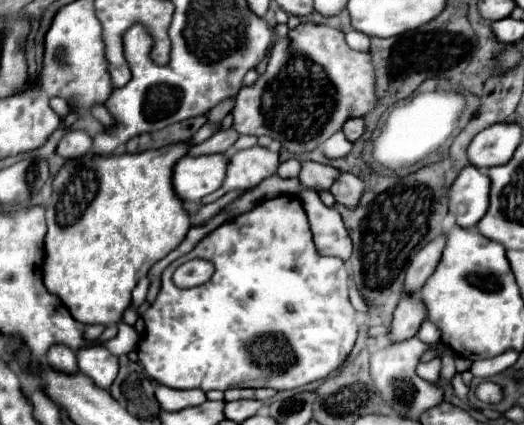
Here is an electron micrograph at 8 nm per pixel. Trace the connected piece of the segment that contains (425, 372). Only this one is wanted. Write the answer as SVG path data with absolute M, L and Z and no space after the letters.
M440 357L432 359L430 363L420 363L418 365L418 375L430 383L436 383L438 381L438 375L440 375Z

